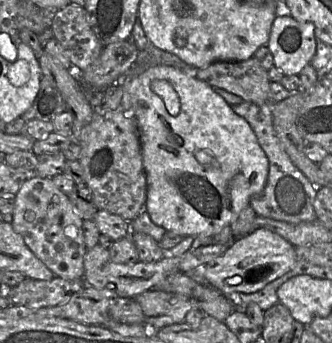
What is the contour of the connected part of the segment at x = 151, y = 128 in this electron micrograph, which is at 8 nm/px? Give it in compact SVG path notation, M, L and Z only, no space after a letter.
M157 65L145 70L132 81L130 95L133 108L130 114L133 116L137 124L141 143L143 168L147 181L145 209L152 222L163 227L166 231L174 232L184 237L196 237L214 236L225 226L231 225L236 221L243 208L250 204L251 198L263 192L269 172L269 161L266 153L259 145L257 137L249 123L243 117L237 115L232 110L231 105L229 105L224 98L218 95L214 88L208 83L198 80L196 77L173 66Z

